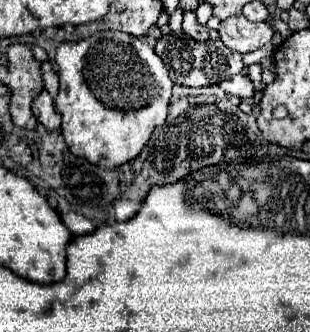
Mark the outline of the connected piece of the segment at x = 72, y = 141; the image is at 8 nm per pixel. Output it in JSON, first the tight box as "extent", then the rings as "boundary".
{"extent":[31,30,173,170],"boundary":[[[109,30],[97,32],[77,44],[61,44],[57,48],[57,64],[61,86],[55,106],[45,90],[37,96],[31,110],[49,132],[61,128],[75,156],[105,170],[119,168],[137,158],[153,130],[165,124],[173,80],[153,46],[141,38]]]}

